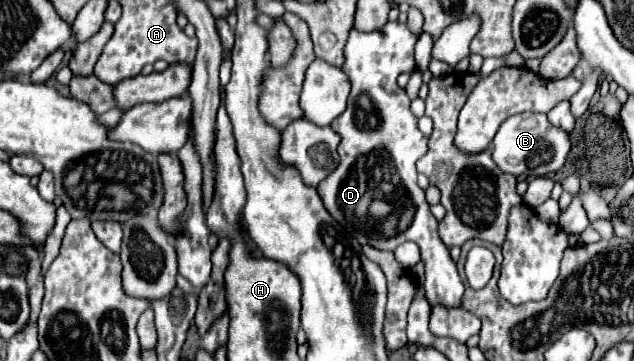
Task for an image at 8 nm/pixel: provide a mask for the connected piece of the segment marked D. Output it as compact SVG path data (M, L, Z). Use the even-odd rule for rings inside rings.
M387 21L373 33L351 31L345 45L343 71L351 81L347 111L331 123L341 135L339 163L335 171L321 181L319 195L325 209L343 229L361 245L393 251L403 241L415 241L421 247L425 263L425 291L431 305L441 303L459 307L463 283L457 263L449 257L449 249L437 235L437 221L425 201L425 191L417 185L415 163L427 151L427 137L417 129L417 117L409 111L409 97L397 85L401 73L415 69L413 47L417 37L407 25Z

